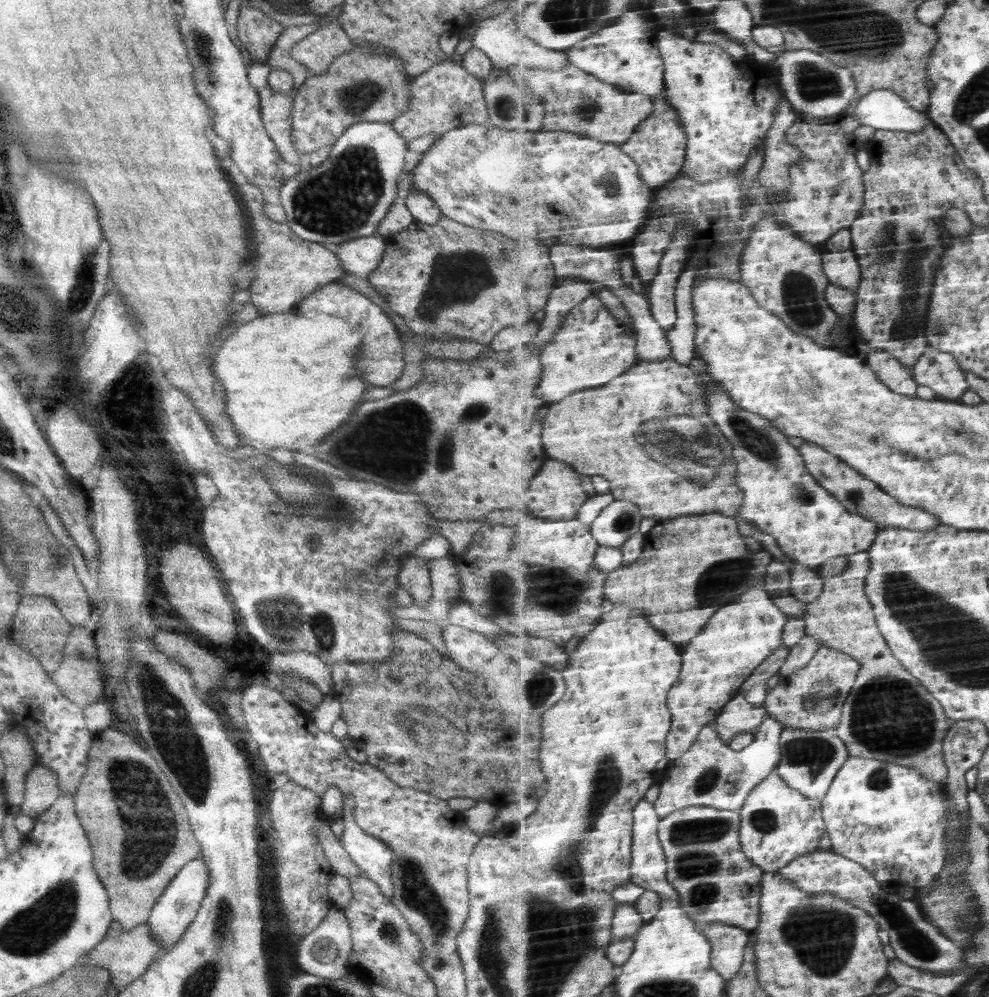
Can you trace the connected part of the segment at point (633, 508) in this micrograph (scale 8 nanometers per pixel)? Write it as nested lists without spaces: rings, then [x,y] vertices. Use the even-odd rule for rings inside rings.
[[[615,500],[593,522],[594,536],[601,545],[623,547],[640,531],[644,520],[640,505],[632,501]]]

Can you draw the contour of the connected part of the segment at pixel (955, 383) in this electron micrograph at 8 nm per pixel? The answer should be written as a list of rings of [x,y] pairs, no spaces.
[[[932,345],[925,356],[913,367],[914,378],[924,386],[931,387],[937,398],[960,401],[971,390],[967,371],[954,354],[938,350]]]

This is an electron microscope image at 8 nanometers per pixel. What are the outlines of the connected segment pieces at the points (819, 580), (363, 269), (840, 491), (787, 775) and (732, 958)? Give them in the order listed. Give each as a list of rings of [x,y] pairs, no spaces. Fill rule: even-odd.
[[[796,563],[791,568],[792,588],[791,595],[806,602],[816,602],[824,594],[824,577],[820,577],[816,569]]]
[[[374,234],[344,242],[334,248],[346,275],[366,279],[379,266],[386,250],[385,237]]]
[[[805,441],[799,449],[806,459],[806,466],[809,467],[810,473],[840,502],[845,503],[850,512],[862,514],[870,520],[884,523],[888,527],[930,530],[943,525],[942,519],[936,513],[900,502],[898,498],[884,490],[884,487],[874,479],[866,477],[861,470],[856,470],[850,466],[849,462],[830,452],[825,446],[820,446],[817,442]]]
[[[785,728],[782,736],[783,759],[776,772],[786,782],[812,799],[826,798],[841,769],[852,758],[846,741],[834,730],[806,730],[805,728]]]
[[[710,923],[703,929],[713,942],[713,967],[726,981],[734,980],[745,965],[752,932],[726,923]]]

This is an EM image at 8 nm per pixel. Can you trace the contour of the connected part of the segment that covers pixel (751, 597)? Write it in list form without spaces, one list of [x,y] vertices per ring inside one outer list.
[[[766,589],[744,593],[713,616],[709,626],[686,648],[681,678],[669,694],[674,720],[668,761],[682,758],[692,749],[706,725],[717,720],[725,706],[741,693],[755,670],[785,645],[791,625],[792,616],[778,606]]]

